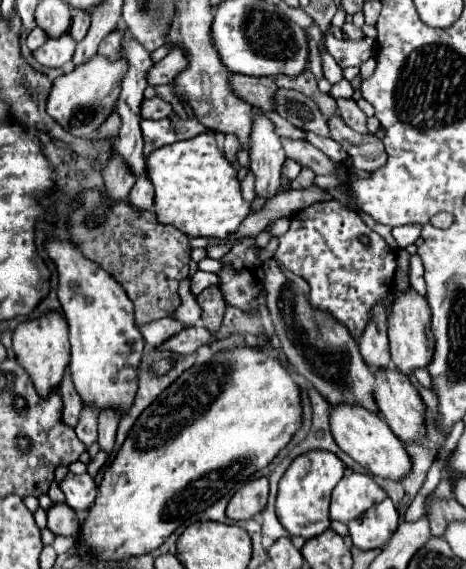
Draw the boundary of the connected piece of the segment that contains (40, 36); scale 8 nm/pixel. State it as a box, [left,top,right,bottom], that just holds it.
[26,26,48,50]

